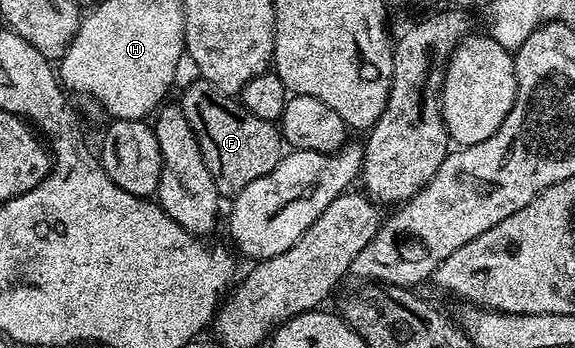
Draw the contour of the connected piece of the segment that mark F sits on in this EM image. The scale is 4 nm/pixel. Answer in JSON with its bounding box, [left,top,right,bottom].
[181,81,285,197]

